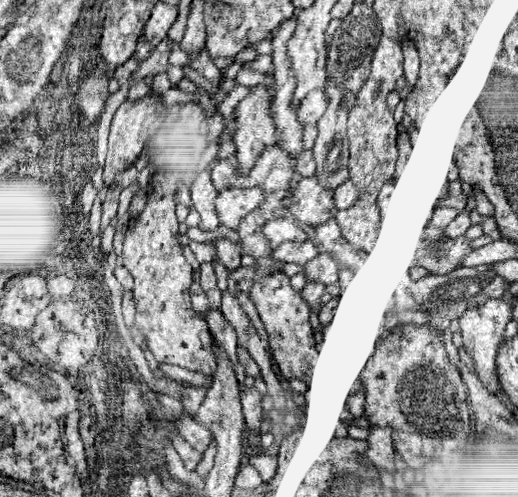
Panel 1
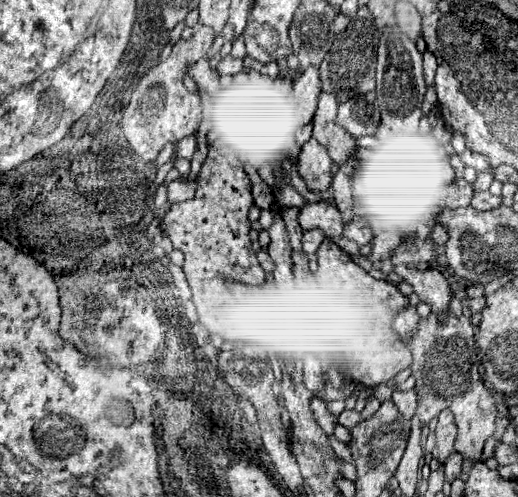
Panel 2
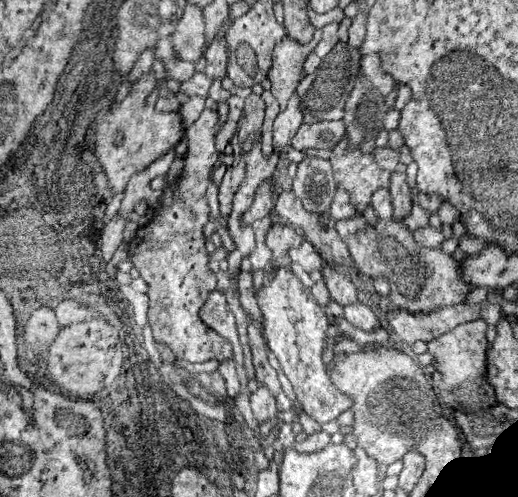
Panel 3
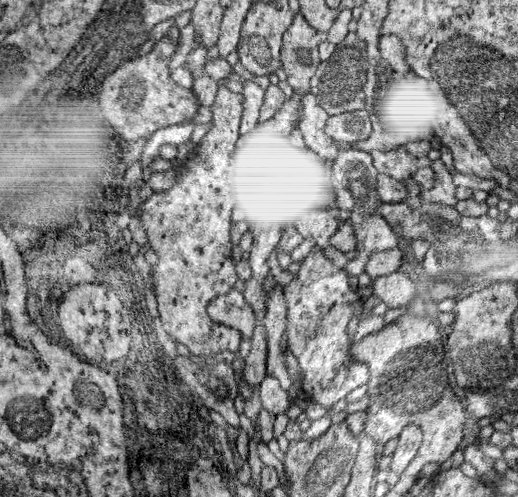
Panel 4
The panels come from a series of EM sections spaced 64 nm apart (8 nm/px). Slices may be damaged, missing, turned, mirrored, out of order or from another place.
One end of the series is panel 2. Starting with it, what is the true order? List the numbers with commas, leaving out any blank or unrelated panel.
2, 4, 3, 1

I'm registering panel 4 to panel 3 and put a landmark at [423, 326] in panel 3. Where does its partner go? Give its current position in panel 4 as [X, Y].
[455, 284]

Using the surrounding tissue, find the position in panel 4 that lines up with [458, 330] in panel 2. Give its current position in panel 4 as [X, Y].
[424, 342]

